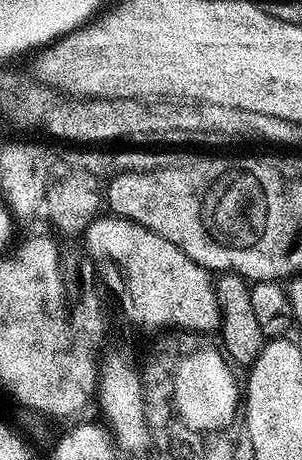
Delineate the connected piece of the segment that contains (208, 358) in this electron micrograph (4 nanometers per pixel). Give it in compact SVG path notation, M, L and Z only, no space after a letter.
M209 346L204 352L183 360L177 372L177 402L181 410L178 420L184 428L206 434L234 425L237 408L241 406L241 386L240 383L238 386L232 371L230 361L215 346Z

